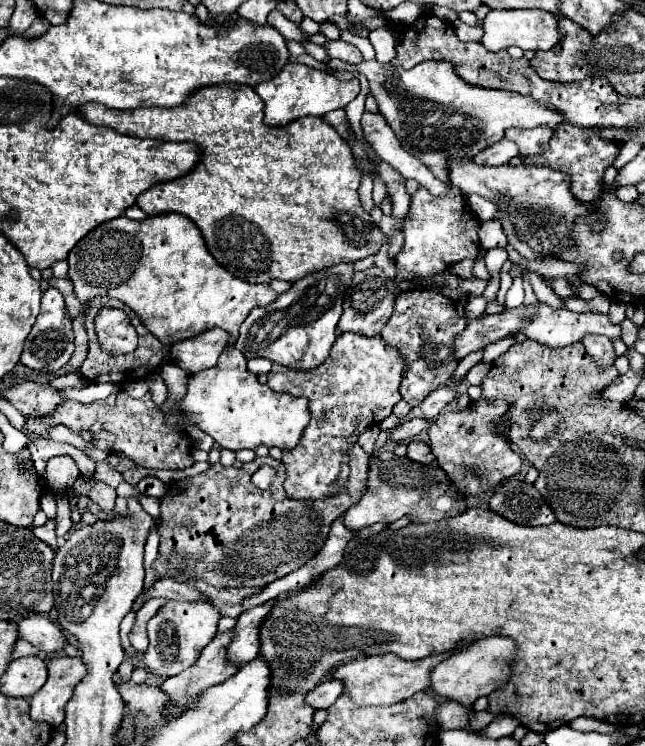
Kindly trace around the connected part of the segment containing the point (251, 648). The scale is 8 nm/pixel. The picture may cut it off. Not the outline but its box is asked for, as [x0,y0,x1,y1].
[227,604,271,668]

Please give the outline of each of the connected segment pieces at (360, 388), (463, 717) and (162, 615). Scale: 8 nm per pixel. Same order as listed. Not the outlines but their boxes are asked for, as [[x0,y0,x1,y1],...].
[[269,332,403,500],[437,702,473,730],[145,600,219,676]]

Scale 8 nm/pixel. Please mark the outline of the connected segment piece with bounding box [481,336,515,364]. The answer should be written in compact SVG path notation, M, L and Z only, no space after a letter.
M507 336L507 338L503 338L503 340L499 340L499 342L495 342L495 344L489 344L489 346L485 346L485 350L483 350L483 358L481 358L481 362L485 362L485 364L493 364L511 344L515 342L515 338L513 336Z

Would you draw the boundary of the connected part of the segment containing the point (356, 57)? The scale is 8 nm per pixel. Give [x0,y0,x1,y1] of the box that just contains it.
[325,40,363,64]

